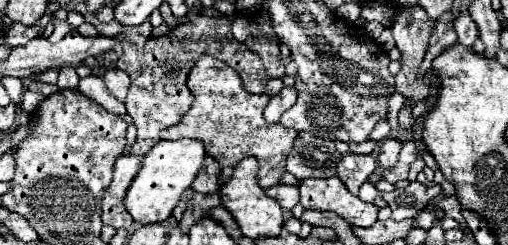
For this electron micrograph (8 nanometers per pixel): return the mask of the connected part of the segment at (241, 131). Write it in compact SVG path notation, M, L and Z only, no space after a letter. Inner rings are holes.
M200 56L186 80L188 90L194 94L194 102L190 110L182 116L182 120L160 132L160 140L178 140L178 138L194 138L202 140L206 152L220 164L220 180L230 180L234 164L238 164L246 156L258 158L258 184L262 188L270 188L278 184L280 174L286 170L286 156L290 152L290 144L294 142L296 130L284 128L280 124L268 124L262 116L268 96L266 94L250 94L242 88L242 80L238 74L226 66L224 62L212 56Z

